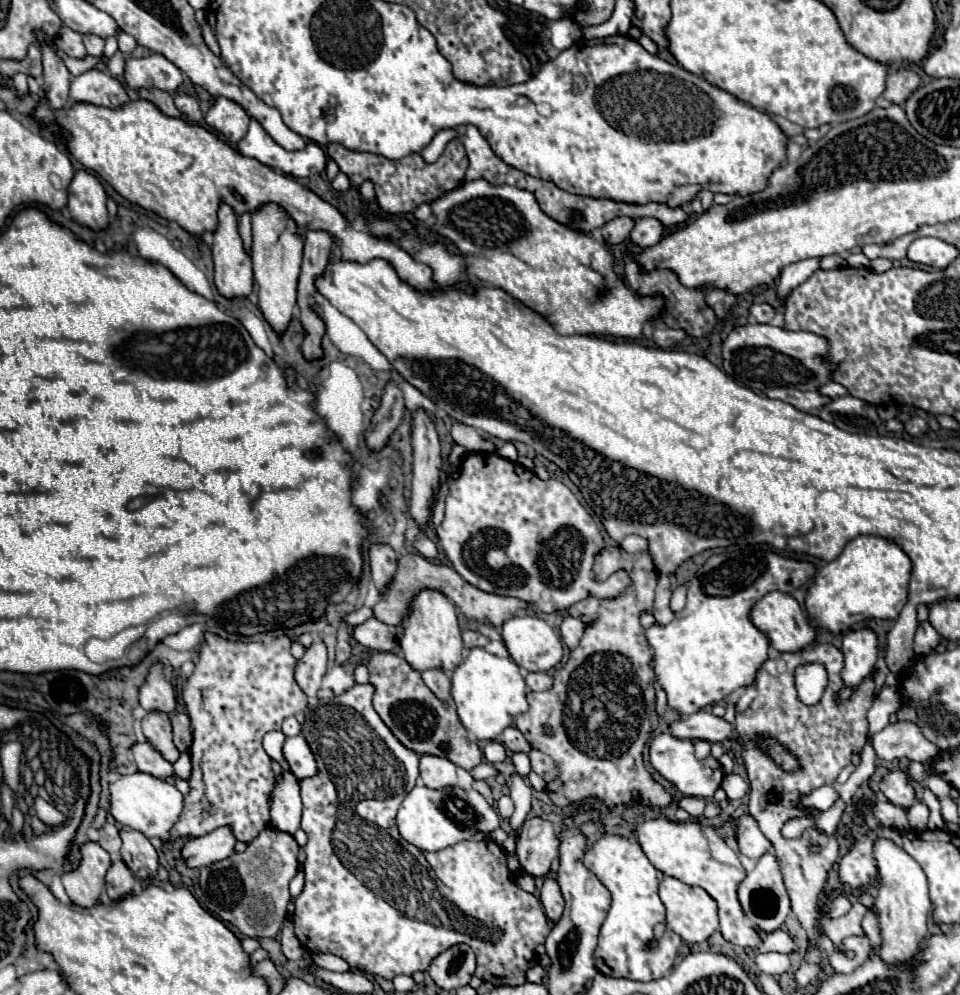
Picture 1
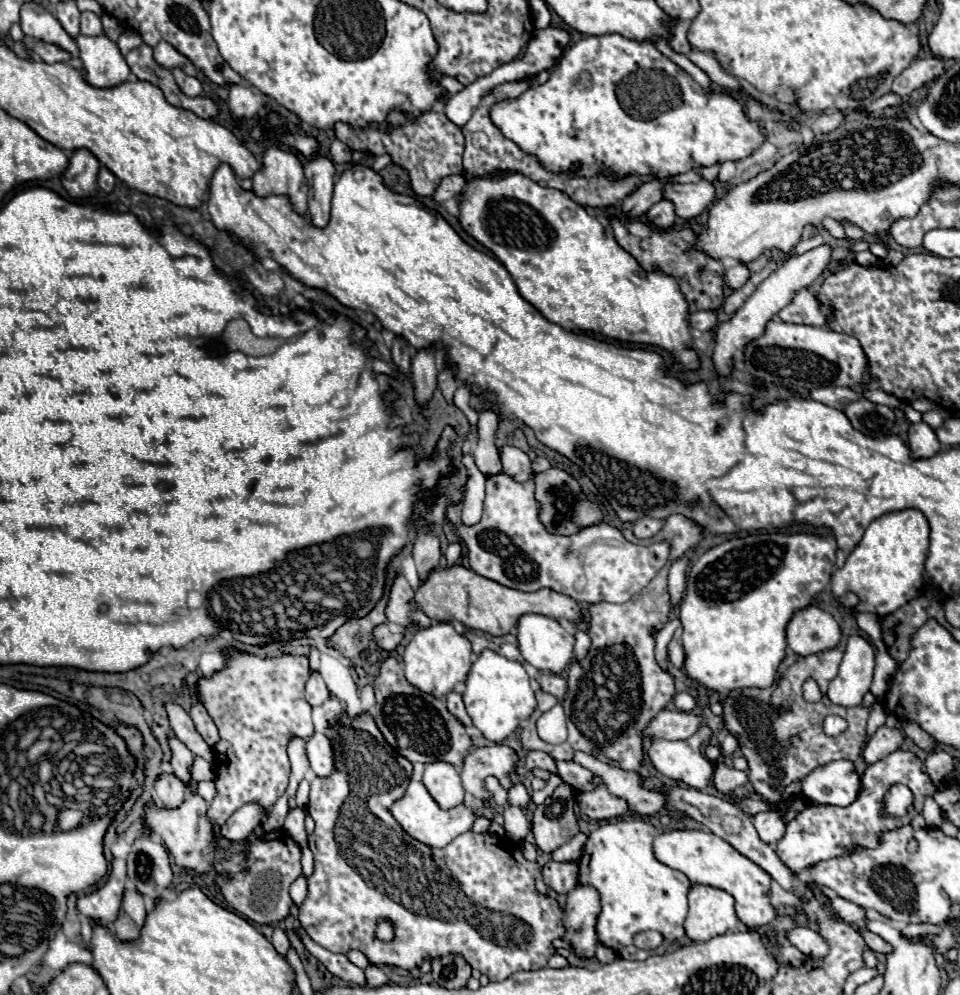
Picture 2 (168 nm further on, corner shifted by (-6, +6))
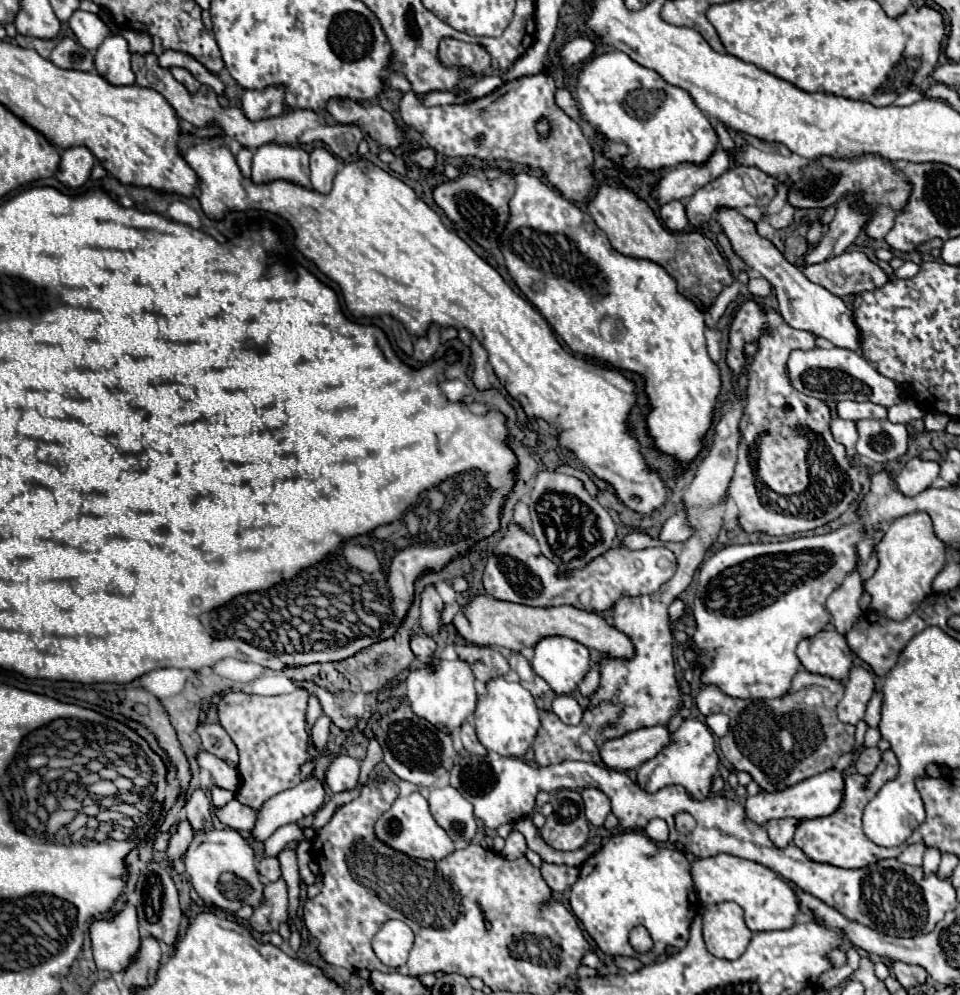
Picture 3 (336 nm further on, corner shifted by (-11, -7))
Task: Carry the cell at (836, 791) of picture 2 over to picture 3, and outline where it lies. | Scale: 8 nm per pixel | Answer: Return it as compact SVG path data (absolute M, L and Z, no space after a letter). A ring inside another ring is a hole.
M831 768L831 770L821 772L817 776L805 778L805 780L801 780L801 782L797 782L785 790L775 790L775 792L761 790L755 796L747 796L745 816L747 816L747 820L755 822L757 826L765 826L773 818L787 818L787 816L793 816L797 820L821 818L821 816L833 814L833 810L837 810L837 806L841 804L841 790L843 790L841 772Z

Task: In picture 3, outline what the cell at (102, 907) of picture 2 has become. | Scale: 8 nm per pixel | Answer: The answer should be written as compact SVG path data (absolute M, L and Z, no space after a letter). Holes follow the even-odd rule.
M129 904L111 918L95 920L89 934L97 968L111 974L127 970L141 946L137 914Z

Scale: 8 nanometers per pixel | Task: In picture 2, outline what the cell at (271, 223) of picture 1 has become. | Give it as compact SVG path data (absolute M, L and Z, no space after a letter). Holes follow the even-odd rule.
M268 147L262 157L264 169L252 177L258 197L284 195L298 215L306 215L308 185L298 157L280 147Z

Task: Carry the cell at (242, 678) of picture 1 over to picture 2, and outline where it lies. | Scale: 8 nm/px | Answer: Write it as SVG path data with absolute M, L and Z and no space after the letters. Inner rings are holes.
M236 647L224 649L226 667L216 671L212 677L202 677L198 681L200 703L206 707L208 715L216 723L220 731L220 741L214 745L218 755L216 761L216 797L208 807L208 819L212 825L224 825L226 819L246 803L258 803L262 809L274 807L274 803L284 795L290 777L290 761L286 755L286 743L292 735L300 735L302 739L314 733L310 703L304 697L304 685L310 673L306 655L278 655L278 657L260 657Z

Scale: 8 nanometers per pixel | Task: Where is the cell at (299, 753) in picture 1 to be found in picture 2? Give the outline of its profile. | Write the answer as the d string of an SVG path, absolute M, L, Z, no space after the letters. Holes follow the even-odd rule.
M314 733L306 739L306 755L310 769L318 777L328 777L332 773L332 745L326 735Z

